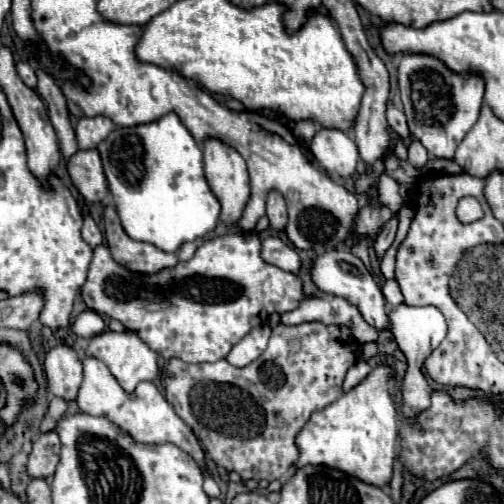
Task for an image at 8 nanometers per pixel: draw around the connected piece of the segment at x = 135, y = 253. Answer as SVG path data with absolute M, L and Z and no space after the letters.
M108 205L104 209L104 229L106 229L108 249L112 251L112 257L116 259L116 263L120 263L122 267L128 267L128 271L132 273L154 275L178 263L174 253L164 253L152 245L130 239L120 225L114 205Z

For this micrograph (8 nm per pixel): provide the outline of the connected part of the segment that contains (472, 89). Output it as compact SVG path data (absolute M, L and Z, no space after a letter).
M404 53L398 65L398 85L410 131L428 149L430 157L454 159L454 151L478 119L484 99L484 79L476 73L456 73L438 57Z

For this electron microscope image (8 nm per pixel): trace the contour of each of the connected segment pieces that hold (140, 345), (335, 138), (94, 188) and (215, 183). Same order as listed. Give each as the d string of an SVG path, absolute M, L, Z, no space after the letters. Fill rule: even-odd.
M104 331L92 337L84 353L86 357L96 357L102 363L106 363L106 367L110 367L112 375L116 377L116 381L124 387L128 395L134 395L134 389L140 381L152 381L158 375L158 355L134 331L126 331L126 333Z
M320 129L310 143L310 151L326 173L352 177L358 167L358 147L354 139L338 129Z
M96 149L78 151L66 163L72 185L88 203L98 203L108 195L108 183L104 177L102 161Z
M214 137L204 139L204 149L202 151L204 151L204 173L206 173L206 179L208 179L208 185L212 187L214 195L220 199L220 205L222 205L220 221L226 223L228 227L234 227L236 221L240 219L242 209L244 209L244 205L248 201L248 195L250 195L246 161L242 159L242 155L234 147L226 145L224 141L214 139Z

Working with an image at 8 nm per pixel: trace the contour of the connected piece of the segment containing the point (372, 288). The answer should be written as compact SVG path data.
M332 249L324 255L320 255L318 259L314 259L314 267L312 267L312 279L314 283L326 291L326 293L332 293L332 295L338 295L342 299L346 299L348 303L356 305L358 311L362 313L364 321L368 325L372 325L374 329L378 331L386 331L390 327L390 319L388 319L388 313L386 313L386 299L382 295L382 289L378 283L374 283L370 271L364 267L364 263L354 257L352 253L348 251L338 251L338 249Z

